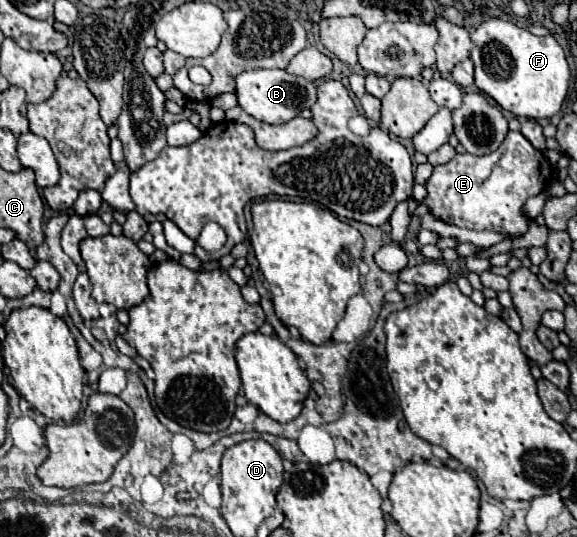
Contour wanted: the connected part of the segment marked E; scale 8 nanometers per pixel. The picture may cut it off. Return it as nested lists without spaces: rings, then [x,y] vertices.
[[[509,132],[499,150],[489,156],[457,154],[451,162],[435,166],[433,176],[425,184],[427,196],[423,206],[447,224],[471,230],[493,230],[507,238],[521,238],[531,224],[531,218],[523,212],[523,204],[547,186],[541,162],[543,154],[537,152],[521,132]]]

